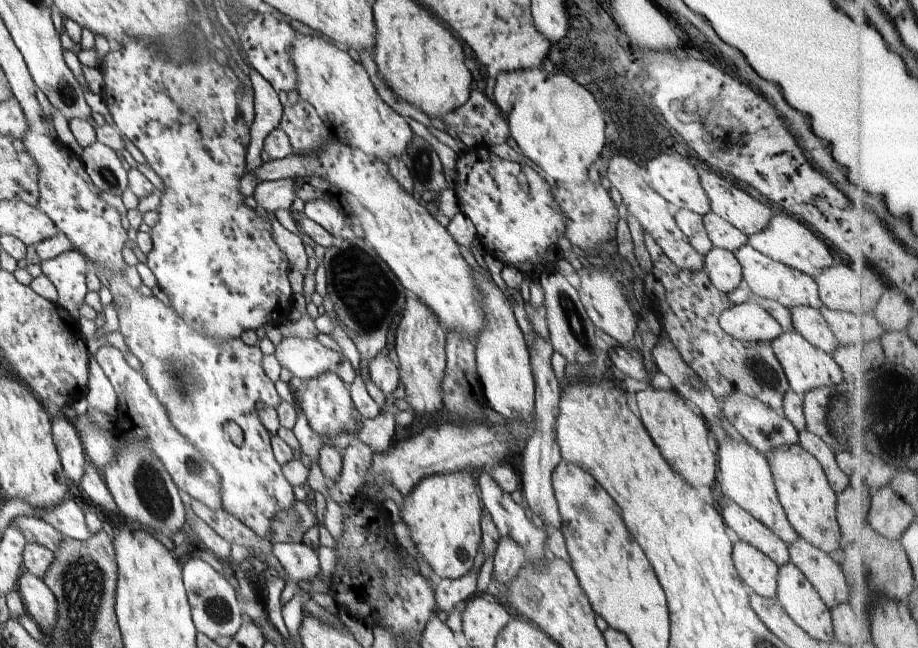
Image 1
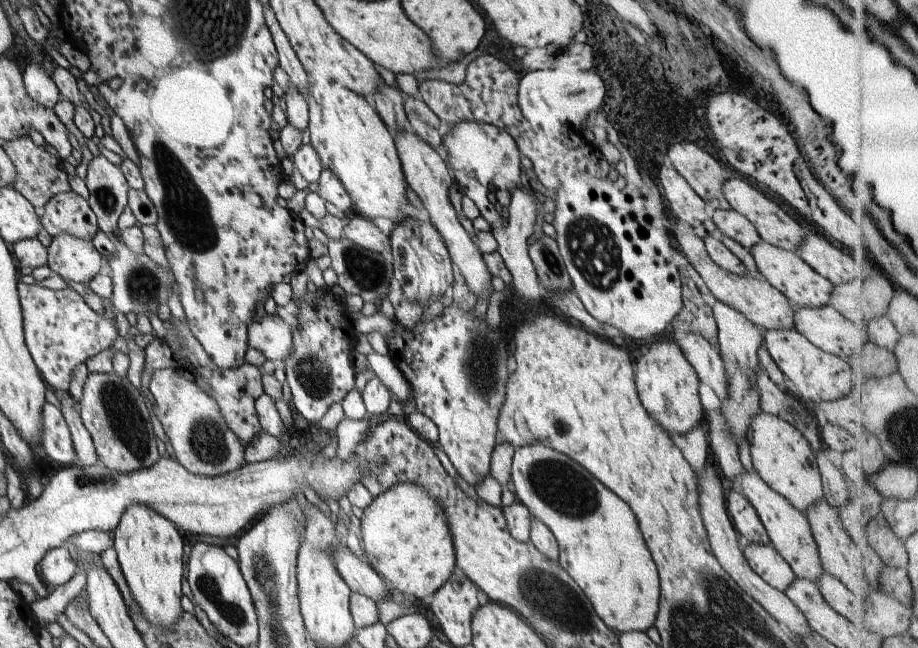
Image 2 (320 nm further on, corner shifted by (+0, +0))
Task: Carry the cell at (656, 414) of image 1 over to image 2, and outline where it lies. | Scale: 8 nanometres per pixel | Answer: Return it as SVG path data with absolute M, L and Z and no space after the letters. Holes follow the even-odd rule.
M677 339L658 340L636 364L635 383L639 399L648 414L668 432L685 435L696 423L704 421L704 412L698 395L698 373L684 356Z

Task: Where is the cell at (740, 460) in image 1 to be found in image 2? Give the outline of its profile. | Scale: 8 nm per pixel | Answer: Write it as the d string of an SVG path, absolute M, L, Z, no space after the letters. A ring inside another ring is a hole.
M744 472L741 477L732 479L732 481L735 487L742 492L756 509L762 524L767 530L771 544L778 551L778 554L792 567L793 574L798 579L806 579L817 583L825 570L822 568L819 550L806 515L794 508L792 503L779 492L772 490L759 477L758 473Z

